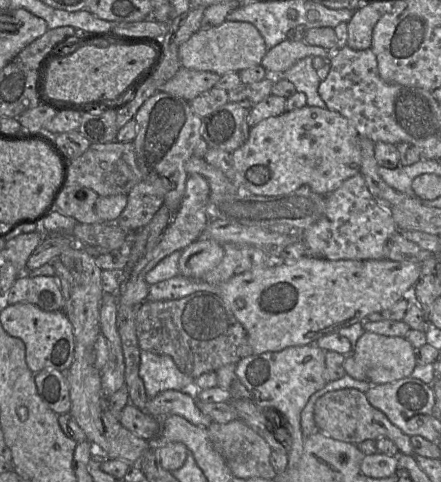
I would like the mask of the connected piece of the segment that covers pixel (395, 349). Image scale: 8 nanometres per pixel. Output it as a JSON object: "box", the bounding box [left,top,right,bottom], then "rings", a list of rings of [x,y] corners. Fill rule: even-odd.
{"box":[352,332,416,385],"rings":[[[365,332],[352,355],[372,385],[410,377],[416,364],[415,348],[406,337]]]}

